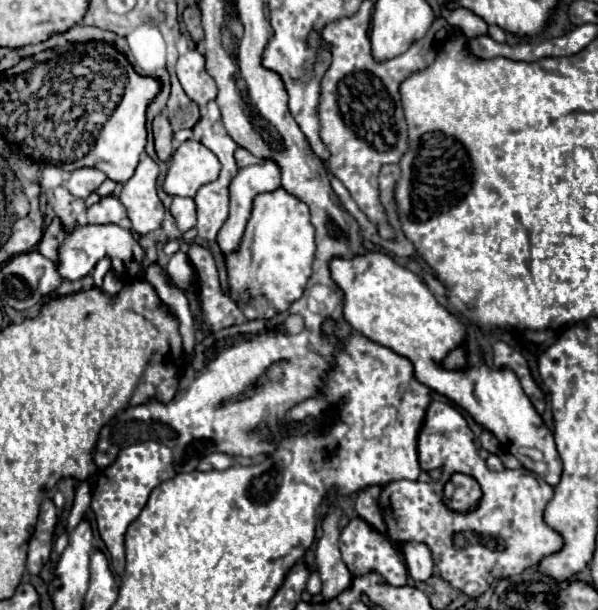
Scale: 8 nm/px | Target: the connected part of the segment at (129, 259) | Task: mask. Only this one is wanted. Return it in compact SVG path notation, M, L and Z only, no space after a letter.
M84 225L84 227L76 227L72 233L68 233L64 237L64 245L60 249L58 271L64 279L76 281L80 277L86 277L94 269L94 265L104 257L110 257L112 269L122 279L122 283L130 283L130 281L142 277L142 273L144 273L144 265L142 265L144 263L144 249L138 245L132 231L128 231L120 225Z

